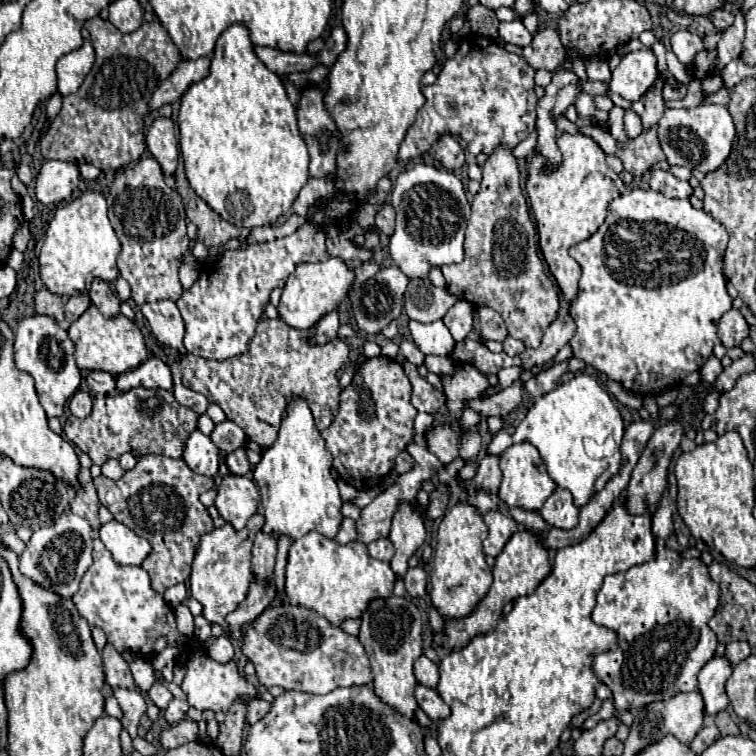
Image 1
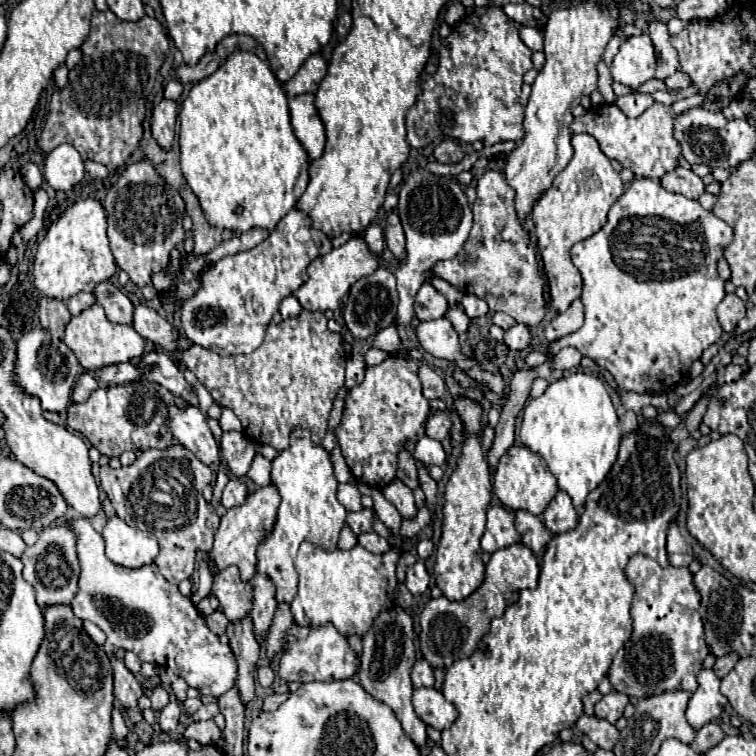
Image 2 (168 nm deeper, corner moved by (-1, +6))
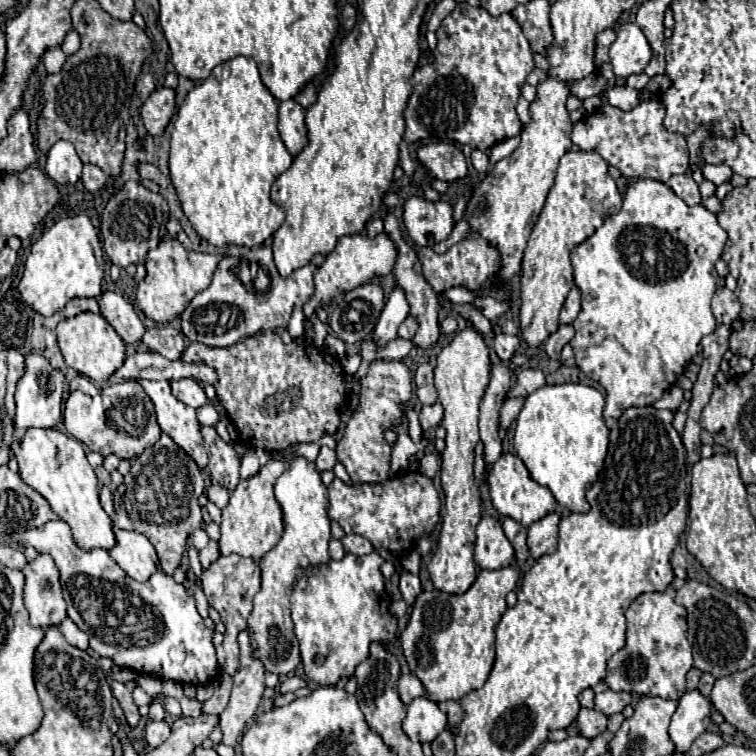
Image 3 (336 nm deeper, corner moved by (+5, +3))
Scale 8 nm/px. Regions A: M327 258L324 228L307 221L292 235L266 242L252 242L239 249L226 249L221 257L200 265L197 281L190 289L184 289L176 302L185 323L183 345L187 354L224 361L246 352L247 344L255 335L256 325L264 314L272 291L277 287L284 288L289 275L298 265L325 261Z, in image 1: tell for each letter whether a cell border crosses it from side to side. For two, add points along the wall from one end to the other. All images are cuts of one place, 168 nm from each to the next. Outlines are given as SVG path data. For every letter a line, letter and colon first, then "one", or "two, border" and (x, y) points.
A: one

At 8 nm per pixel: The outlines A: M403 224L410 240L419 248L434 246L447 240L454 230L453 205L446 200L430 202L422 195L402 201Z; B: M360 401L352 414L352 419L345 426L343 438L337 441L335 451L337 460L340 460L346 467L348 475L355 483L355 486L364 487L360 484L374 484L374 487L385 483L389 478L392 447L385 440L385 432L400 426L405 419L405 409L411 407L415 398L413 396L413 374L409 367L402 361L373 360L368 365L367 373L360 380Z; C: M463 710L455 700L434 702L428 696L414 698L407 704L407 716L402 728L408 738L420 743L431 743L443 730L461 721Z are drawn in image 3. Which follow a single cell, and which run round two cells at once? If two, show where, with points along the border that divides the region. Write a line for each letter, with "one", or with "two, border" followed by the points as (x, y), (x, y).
A: one
B: one
C: two, border (437, 703), (448, 717), (449, 727)

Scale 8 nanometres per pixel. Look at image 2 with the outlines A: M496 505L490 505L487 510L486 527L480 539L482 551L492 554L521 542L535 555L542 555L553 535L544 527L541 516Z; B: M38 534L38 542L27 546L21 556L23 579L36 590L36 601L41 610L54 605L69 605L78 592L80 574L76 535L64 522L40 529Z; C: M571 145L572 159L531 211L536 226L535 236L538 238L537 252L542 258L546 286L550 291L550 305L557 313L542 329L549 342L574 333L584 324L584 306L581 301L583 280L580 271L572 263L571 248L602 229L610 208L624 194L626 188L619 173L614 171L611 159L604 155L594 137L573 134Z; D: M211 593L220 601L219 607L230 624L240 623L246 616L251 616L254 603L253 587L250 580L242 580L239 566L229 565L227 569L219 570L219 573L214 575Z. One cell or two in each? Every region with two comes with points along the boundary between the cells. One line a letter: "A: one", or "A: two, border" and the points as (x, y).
A: two, border (514, 512), (513, 525), (521, 541)
B: one
C: two, border (580, 298), (577, 297), (561, 313), (557, 314)
D: one

